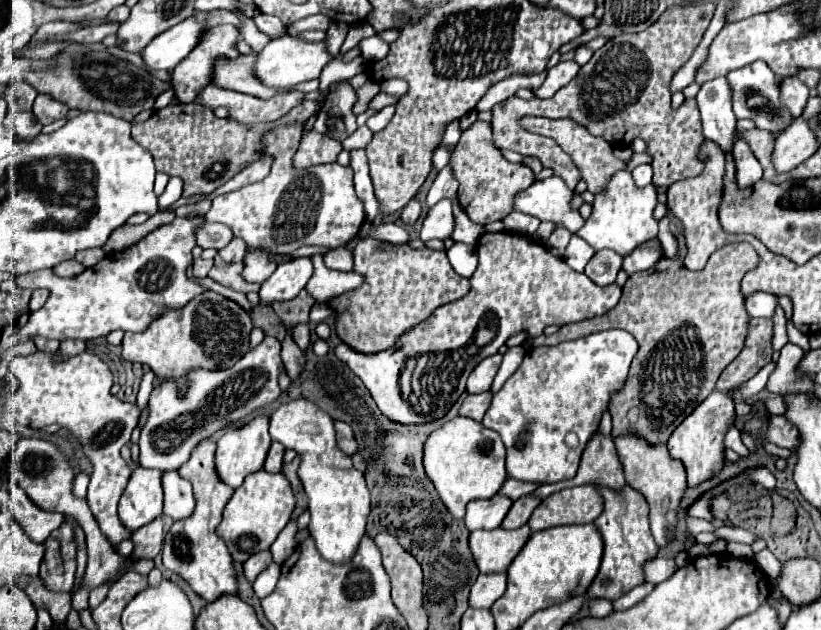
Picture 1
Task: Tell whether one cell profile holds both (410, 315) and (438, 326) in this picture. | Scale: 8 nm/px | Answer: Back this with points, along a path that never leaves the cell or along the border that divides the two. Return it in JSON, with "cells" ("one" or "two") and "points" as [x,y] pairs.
{"cells":"two","points":[[389,349],[397,345],[398,340],[406,332],[414,329],[417,325],[421,325],[422,322],[429,321],[434,310],[465,297]]}

